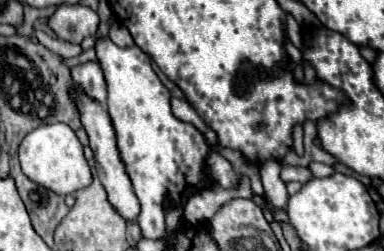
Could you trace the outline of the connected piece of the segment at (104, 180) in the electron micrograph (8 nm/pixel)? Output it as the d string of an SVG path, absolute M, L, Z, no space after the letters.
M75 86L75 92L73 96L77 96L77 108L81 112L81 120L83 120L83 128L87 130L89 134L89 140L91 140L91 150L93 150L93 156L95 156L95 170L97 170L97 176L107 192L107 198L109 198L109 204L115 208L115 212L127 220L127 222L135 222L139 212L141 212L141 204L133 192L133 186L131 186L131 180L129 180L129 174L125 170L125 164L121 160L121 154L119 154L119 148L117 148L117 138L115 138L115 130L111 126L111 118L109 114L89 96L85 96L81 92L81 88Z

